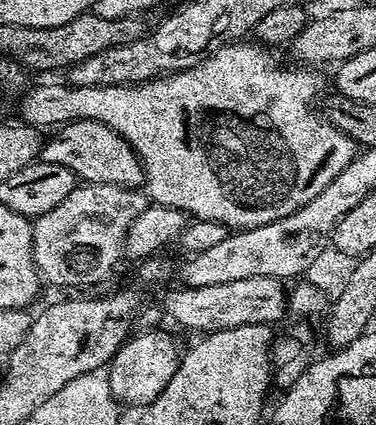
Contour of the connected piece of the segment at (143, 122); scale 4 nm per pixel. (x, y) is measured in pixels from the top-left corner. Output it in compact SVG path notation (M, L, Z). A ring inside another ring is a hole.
M237 40L219 46L211 56L205 58L204 61L198 63L194 68L182 70L179 74L153 78L150 82L138 82L134 86L78 88L60 81L61 83L52 82L49 86L36 86L33 90L31 87L25 89L22 97L19 99L19 121L23 125L37 128L45 128L44 126L59 128L66 122L81 122L82 120L94 120L95 122L106 124L110 128L114 128L114 132L118 132L123 136L130 144L130 148L134 148L134 152L140 157L140 163L144 165L146 193L155 205L169 206L175 210L182 210L185 215L191 216L196 220L220 222L233 231L249 230L255 226L270 224L274 220L282 220L286 216L298 212L298 208L310 204L310 200L314 200L314 196L318 196L318 192L322 192L322 188L326 188L326 184L330 184L334 180L334 176L338 176L338 172L342 172L342 168L346 168L346 164L350 164L358 153L356 143L332 127L327 118L318 113L317 107L316 110L312 107L312 101L315 100L316 93L320 90L320 78L316 75L319 73L313 72L308 68L301 68L296 64L279 66L272 59L272 54L273 51L259 41Z

